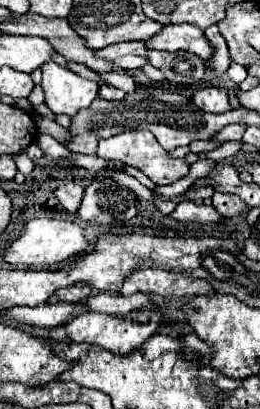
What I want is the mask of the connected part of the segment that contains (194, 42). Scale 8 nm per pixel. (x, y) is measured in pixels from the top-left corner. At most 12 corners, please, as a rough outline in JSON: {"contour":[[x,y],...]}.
{"contour":[[188,23],[162,27],[146,41],[156,51],[190,51],[204,61],[212,47]]}

